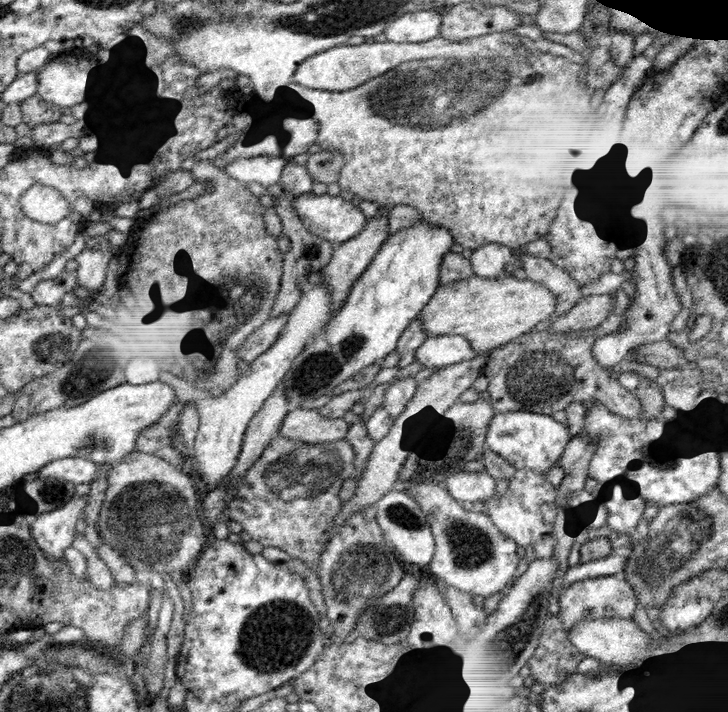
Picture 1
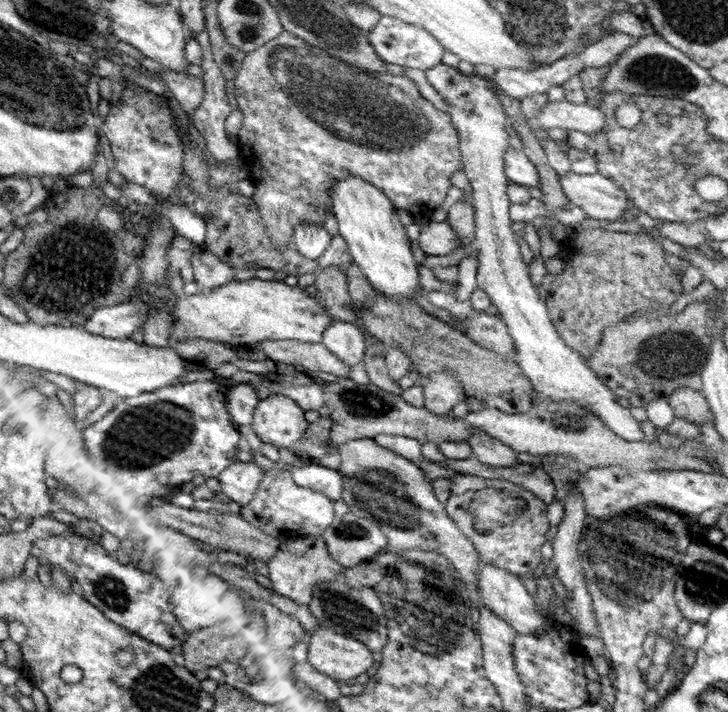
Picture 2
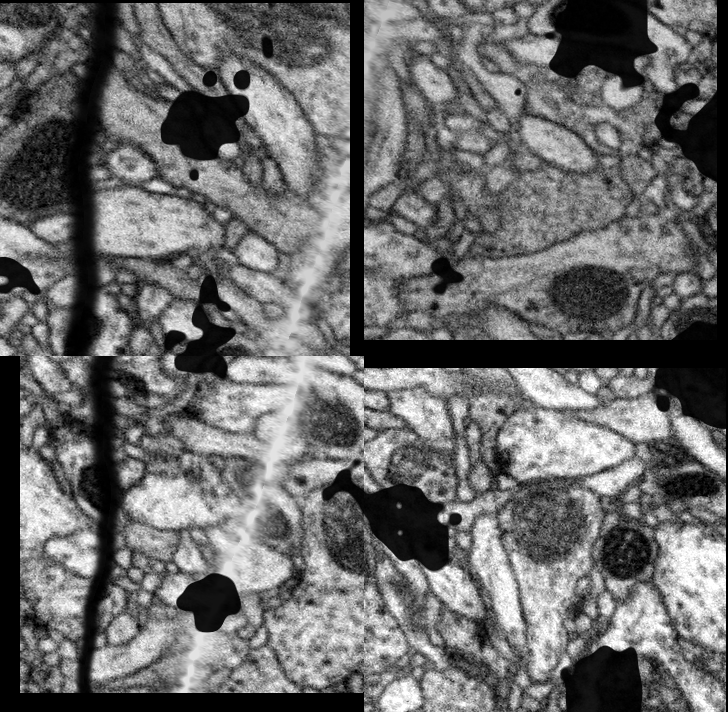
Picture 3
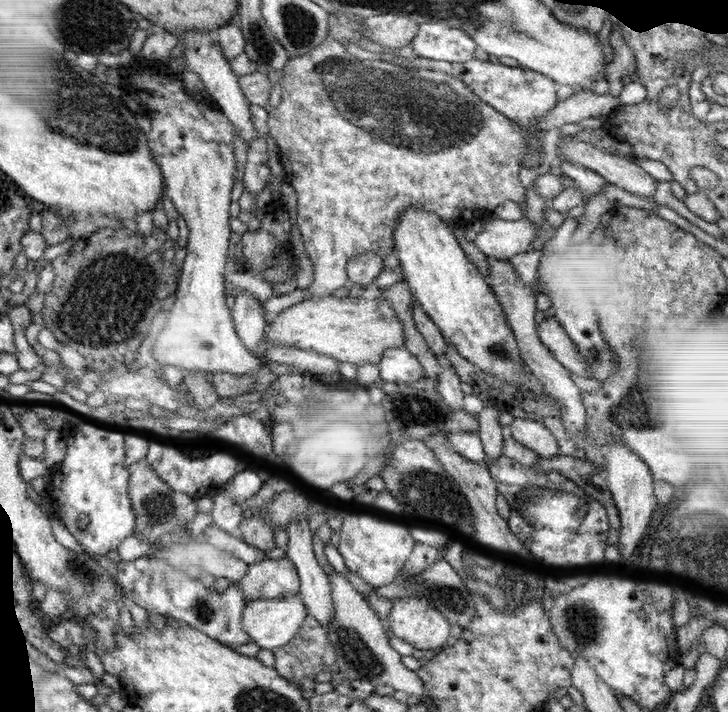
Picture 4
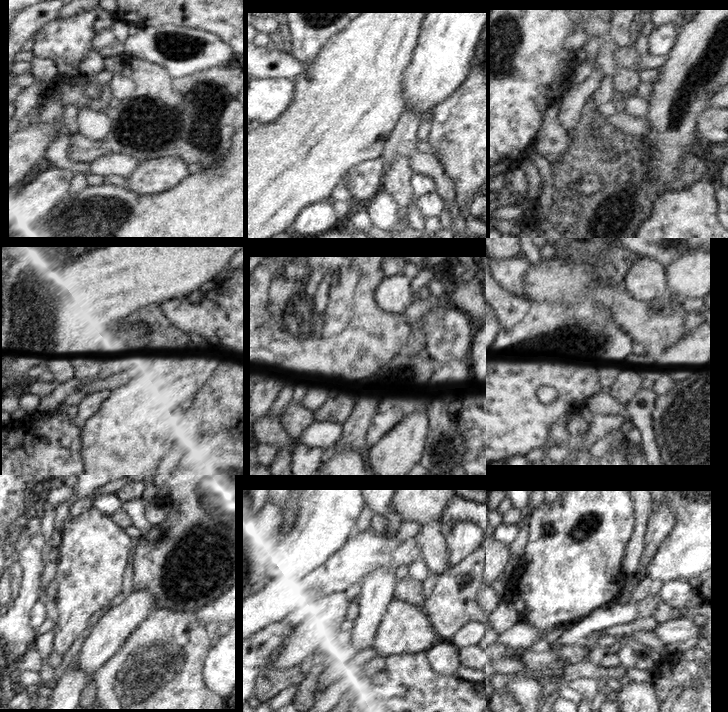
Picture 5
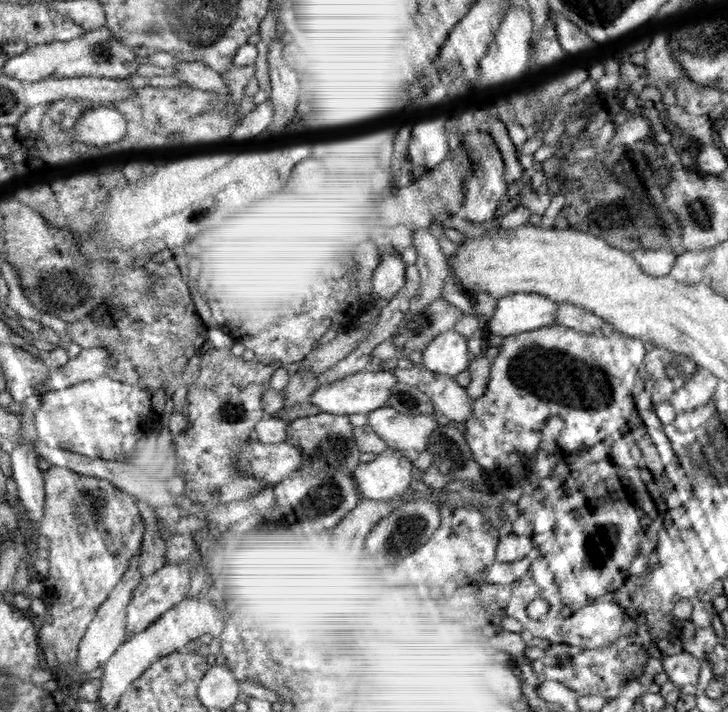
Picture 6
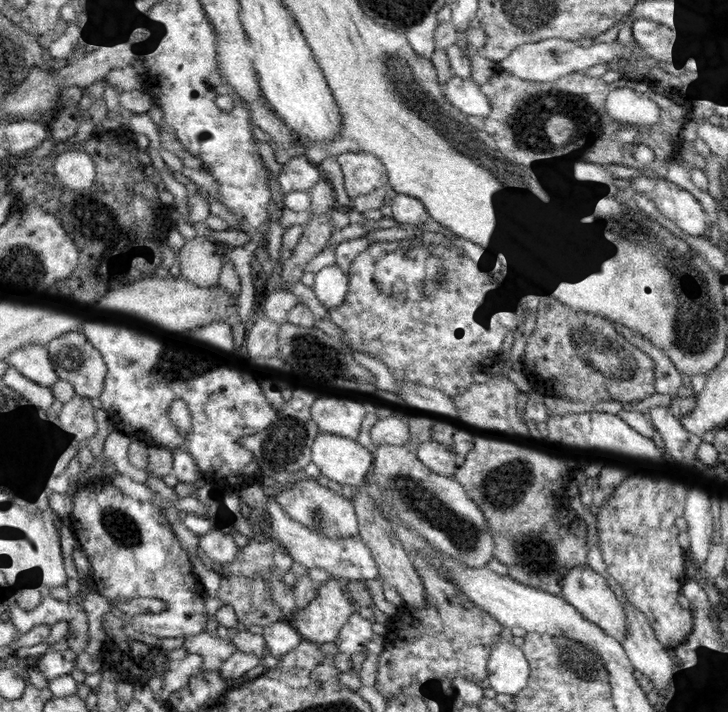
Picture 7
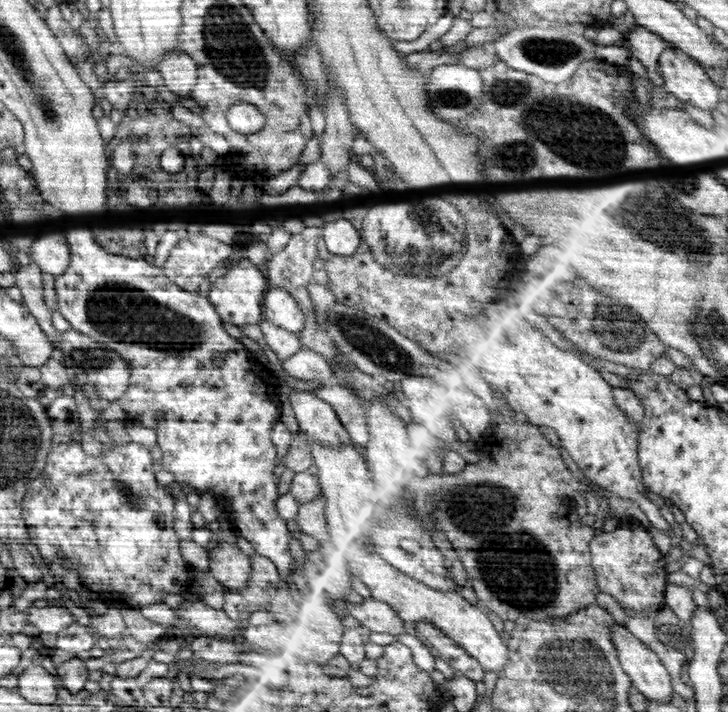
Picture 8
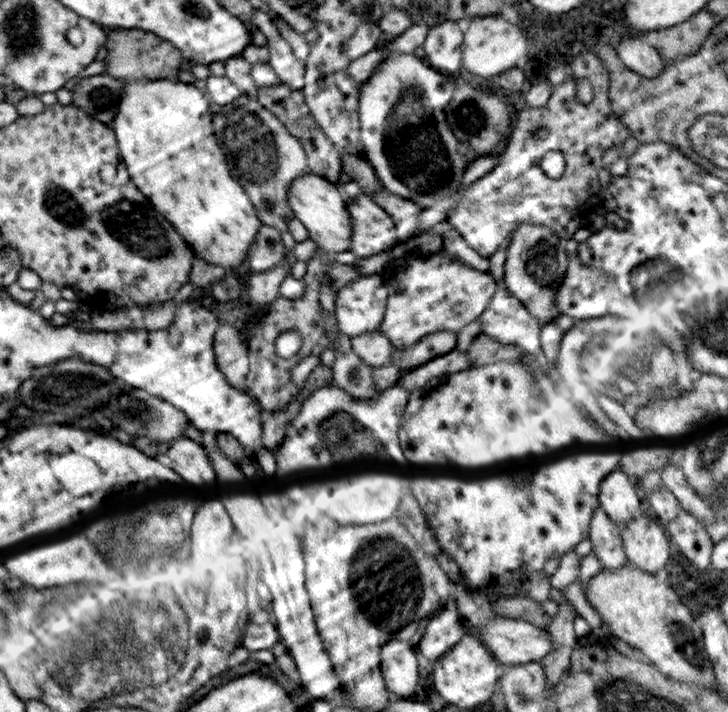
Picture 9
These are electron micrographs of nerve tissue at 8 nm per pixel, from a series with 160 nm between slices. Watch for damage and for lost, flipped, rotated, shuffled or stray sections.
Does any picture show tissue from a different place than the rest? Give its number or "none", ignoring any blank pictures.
9

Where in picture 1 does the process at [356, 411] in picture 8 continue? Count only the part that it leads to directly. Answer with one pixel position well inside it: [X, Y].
[465, 486]

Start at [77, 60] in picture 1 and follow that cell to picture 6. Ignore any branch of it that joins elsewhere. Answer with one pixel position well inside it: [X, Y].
[98, 55]

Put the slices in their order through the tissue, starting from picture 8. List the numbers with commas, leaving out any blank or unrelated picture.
8, 5, 7, 6, 3, 2, 4, 1

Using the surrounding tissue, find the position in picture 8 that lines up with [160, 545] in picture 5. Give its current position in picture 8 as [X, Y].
[560, 551]

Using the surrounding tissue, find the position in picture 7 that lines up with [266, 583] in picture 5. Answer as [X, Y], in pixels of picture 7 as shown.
[474, 559]

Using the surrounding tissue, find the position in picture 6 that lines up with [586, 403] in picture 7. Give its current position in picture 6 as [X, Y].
[129, 361]

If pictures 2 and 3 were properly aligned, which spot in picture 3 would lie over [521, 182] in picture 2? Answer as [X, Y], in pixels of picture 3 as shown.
[450, 109]

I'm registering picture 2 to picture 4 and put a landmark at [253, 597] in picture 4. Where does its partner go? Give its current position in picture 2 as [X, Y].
[165, 590]

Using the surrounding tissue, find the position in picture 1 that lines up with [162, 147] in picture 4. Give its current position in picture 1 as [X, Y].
[694, 132]

